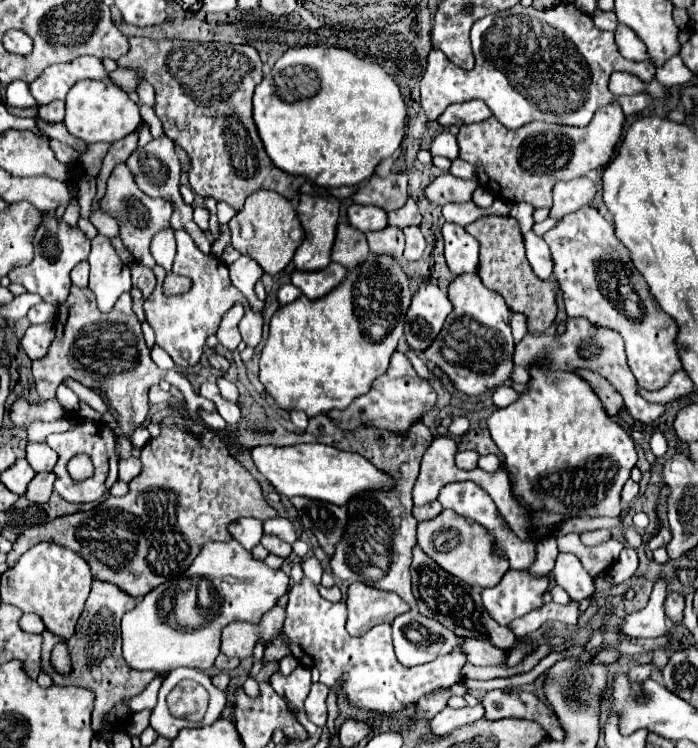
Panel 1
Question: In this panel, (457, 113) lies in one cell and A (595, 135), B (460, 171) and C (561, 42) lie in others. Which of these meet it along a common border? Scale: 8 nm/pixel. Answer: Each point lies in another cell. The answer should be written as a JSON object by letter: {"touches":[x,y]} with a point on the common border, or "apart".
{"A":{"touches":[475,122]},"B":"apart","C":{"touches":[467,101]}}

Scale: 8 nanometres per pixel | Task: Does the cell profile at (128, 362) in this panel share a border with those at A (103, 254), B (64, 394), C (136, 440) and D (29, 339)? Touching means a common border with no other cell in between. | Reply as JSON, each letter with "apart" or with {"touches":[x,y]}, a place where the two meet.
{"A":{"touches":[97,303]},"B":{"touches":[56,390]},"C":{"touches":[132,428]},"D":{"touches":[49,345]}}

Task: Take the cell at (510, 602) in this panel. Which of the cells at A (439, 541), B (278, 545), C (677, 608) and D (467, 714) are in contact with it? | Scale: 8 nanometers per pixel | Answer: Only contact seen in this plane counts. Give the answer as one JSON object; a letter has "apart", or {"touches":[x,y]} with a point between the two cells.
{"A":{"touches":[498,582]},"B":"apart","C":"apart","D":"apart"}

